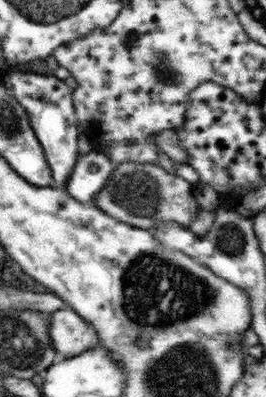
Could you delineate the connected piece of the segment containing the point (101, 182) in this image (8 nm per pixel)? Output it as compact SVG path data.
M92 150L86 155L78 154L72 168L67 188L75 200L84 205L94 205L100 190L113 176L115 164L102 153Z

